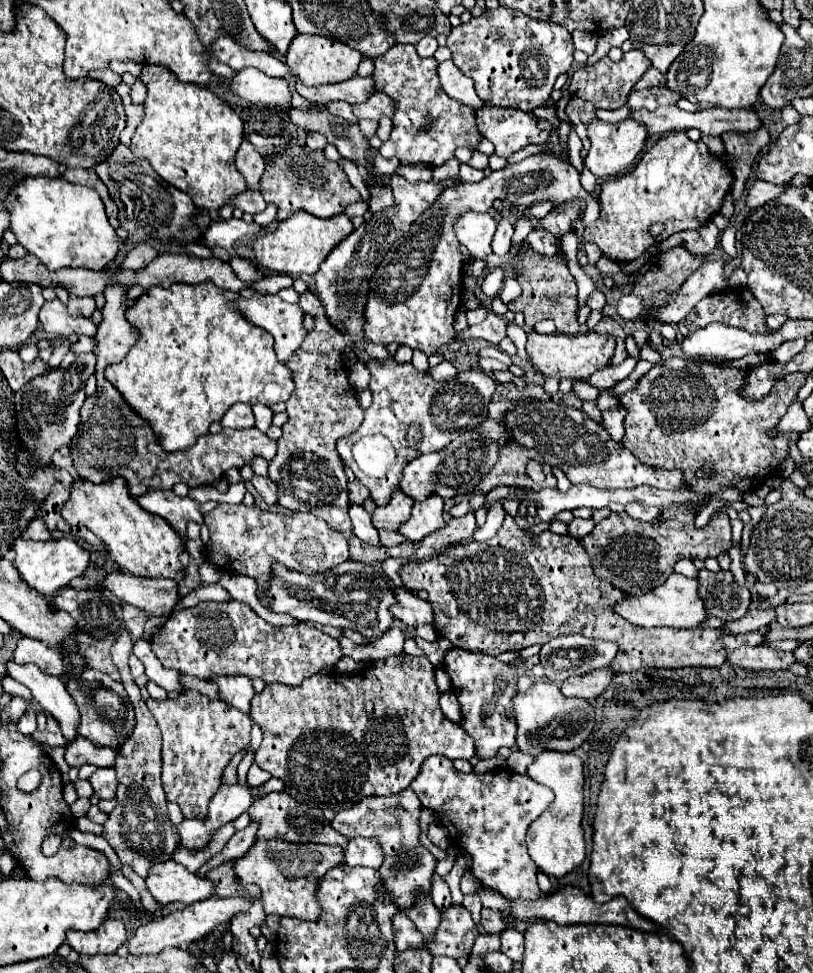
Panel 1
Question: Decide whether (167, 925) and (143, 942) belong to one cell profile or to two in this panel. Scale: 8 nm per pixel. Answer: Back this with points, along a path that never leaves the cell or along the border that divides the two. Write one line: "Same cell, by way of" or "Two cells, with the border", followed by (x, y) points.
Same cell, by way of (154, 935)

